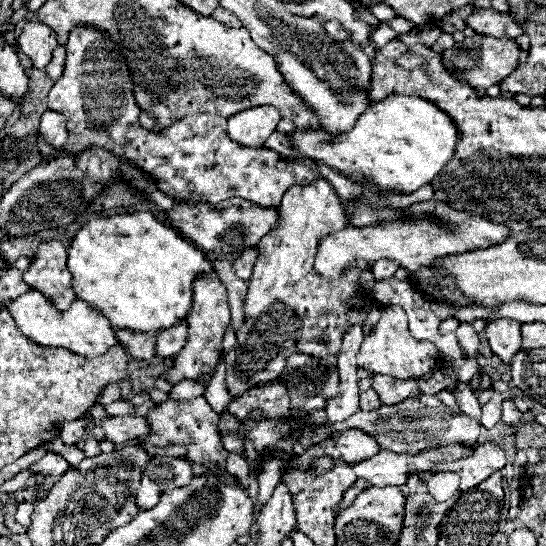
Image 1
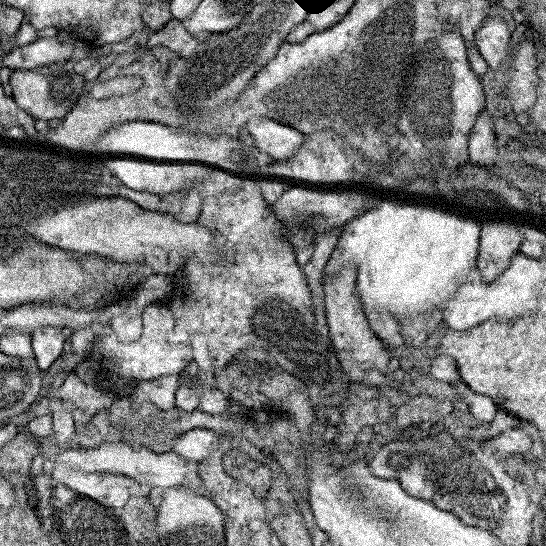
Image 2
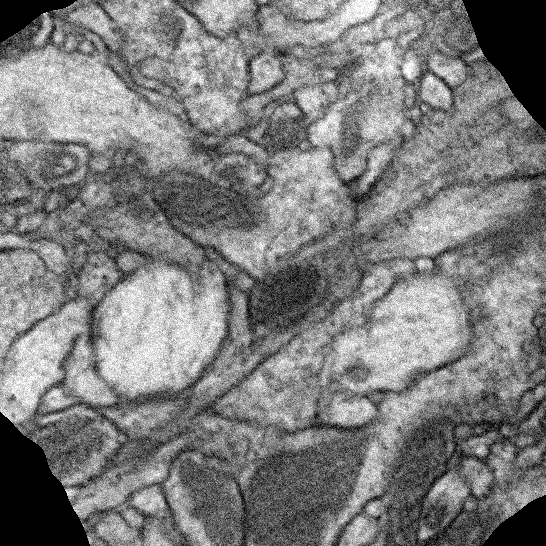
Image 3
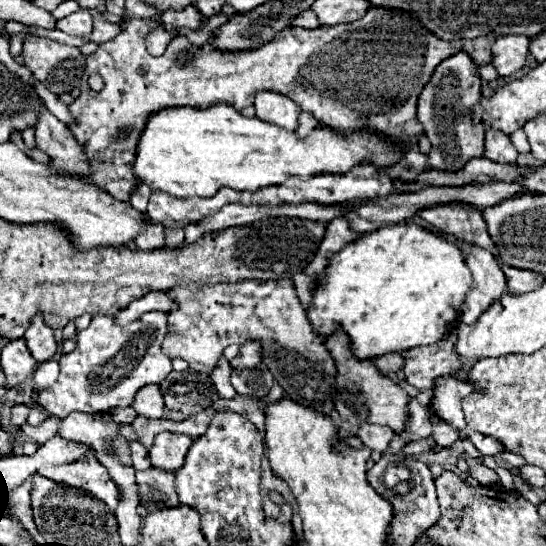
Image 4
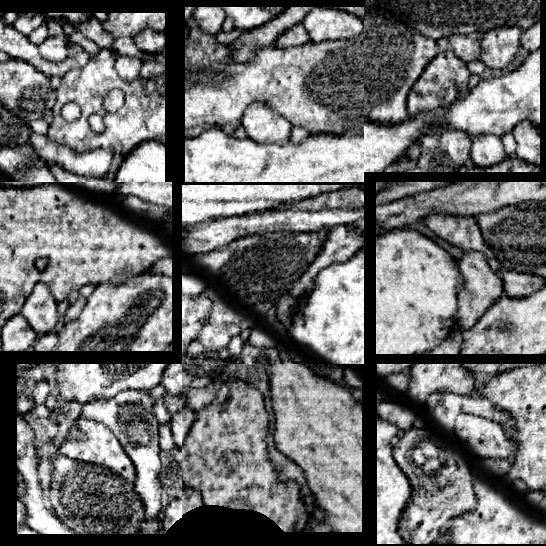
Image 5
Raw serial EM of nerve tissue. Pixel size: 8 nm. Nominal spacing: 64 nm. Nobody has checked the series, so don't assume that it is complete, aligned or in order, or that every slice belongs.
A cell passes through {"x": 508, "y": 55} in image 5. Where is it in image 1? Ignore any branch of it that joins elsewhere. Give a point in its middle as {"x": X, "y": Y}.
{"x": 37, "y": 42}

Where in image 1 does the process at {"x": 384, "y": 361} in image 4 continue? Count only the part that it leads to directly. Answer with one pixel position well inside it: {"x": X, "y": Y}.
{"x": 171, "y": 342}

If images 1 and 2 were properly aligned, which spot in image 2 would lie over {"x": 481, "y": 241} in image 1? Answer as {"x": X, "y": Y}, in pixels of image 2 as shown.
{"x": 65, "y": 239}

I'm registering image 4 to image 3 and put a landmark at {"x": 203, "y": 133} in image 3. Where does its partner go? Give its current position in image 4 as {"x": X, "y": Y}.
{"x": 259, "y": 429}

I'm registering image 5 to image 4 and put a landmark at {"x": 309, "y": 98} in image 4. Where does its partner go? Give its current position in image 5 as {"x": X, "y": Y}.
{"x": 303, "y": 116}

